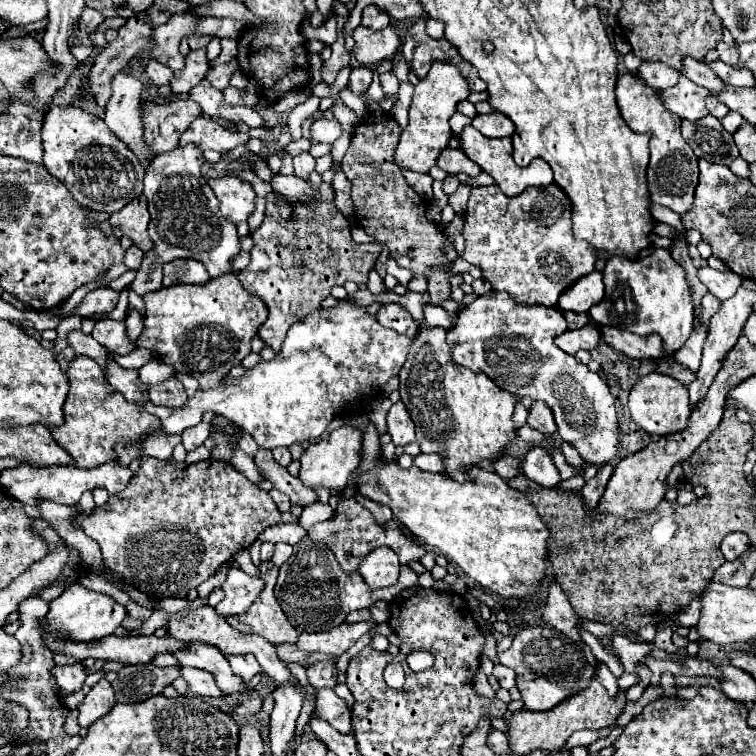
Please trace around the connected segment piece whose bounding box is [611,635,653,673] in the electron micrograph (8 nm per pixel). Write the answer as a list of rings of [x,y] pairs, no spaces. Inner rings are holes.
[[[613,635],[611,639],[611,653],[619,657],[619,663],[629,673],[635,673],[635,663],[641,661],[651,649],[653,643],[633,643],[625,635]]]

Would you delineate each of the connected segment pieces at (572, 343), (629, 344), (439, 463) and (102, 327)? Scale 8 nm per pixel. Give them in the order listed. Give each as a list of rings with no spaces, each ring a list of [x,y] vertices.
[[[587,323],[581,329],[567,329],[559,337],[555,337],[555,345],[569,355],[575,355],[579,349],[593,351],[599,343],[599,329],[593,323]]]
[[[601,327],[601,333],[609,347],[625,353],[631,359],[657,359],[657,357],[669,359],[671,357],[671,355],[665,355],[663,341],[657,334],[641,337],[629,331],[611,331],[607,327]]]
[[[421,453],[421,455],[415,457],[413,463],[415,463],[419,469],[423,469],[423,471],[431,471],[431,473],[441,473],[441,471],[445,471],[443,457],[437,455],[437,453],[433,453],[433,455]]]
[[[99,319],[93,329],[93,339],[99,341],[103,347],[109,349],[111,355],[127,355],[131,349],[135,349],[135,343],[131,343],[125,335],[125,323],[113,321],[113,319]]]

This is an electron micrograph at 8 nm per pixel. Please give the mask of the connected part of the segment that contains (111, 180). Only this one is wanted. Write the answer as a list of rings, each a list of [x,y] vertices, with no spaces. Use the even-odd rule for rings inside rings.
[[[51,105],[43,119],[43,165],[71,191],[73,199],[89,209],[115,213],[143,193],[143,167],[137,157],[107,129],[101,117],[75,107]]]

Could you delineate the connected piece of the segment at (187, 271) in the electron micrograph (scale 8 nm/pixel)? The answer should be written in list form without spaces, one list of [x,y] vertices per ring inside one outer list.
[[[175,259],[163,265],[163,287],[181,283],[207,283],[211,277],[195,259]]]

